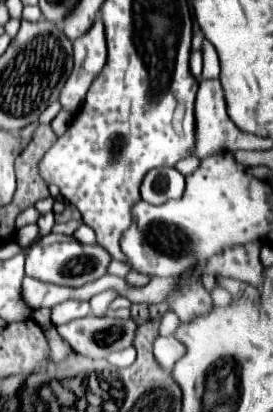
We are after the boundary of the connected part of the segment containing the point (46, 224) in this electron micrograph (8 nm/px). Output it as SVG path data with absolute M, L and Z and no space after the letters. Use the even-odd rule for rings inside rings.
M49 211L46 214L43 214L39 217L37 221L37 225L40 228L40 234L35 242L39 241L39 238L46 236L47 233L49 234L53 228L53 224L55 224L54 212Z

